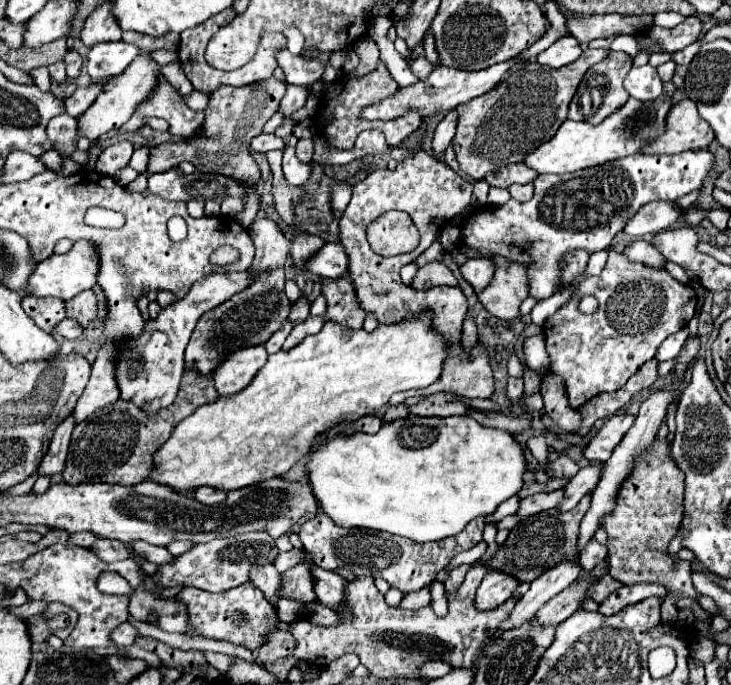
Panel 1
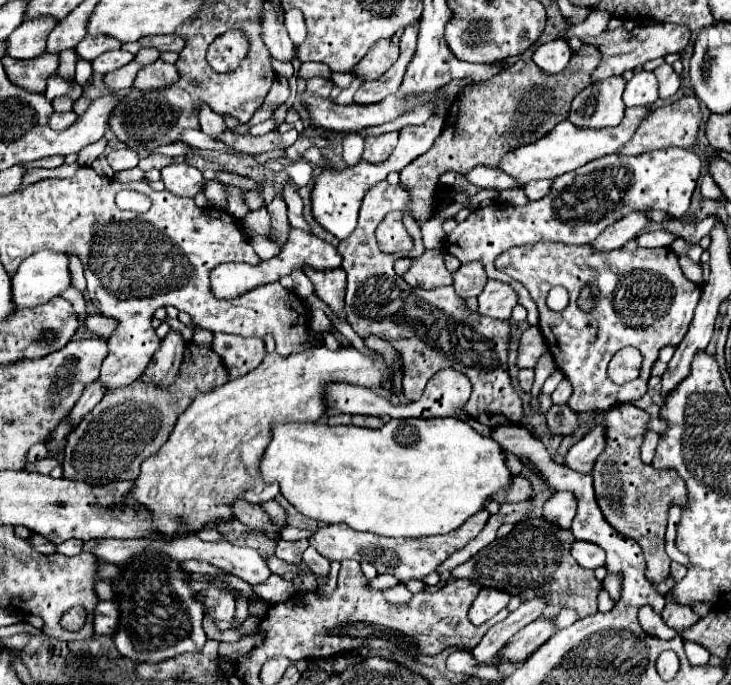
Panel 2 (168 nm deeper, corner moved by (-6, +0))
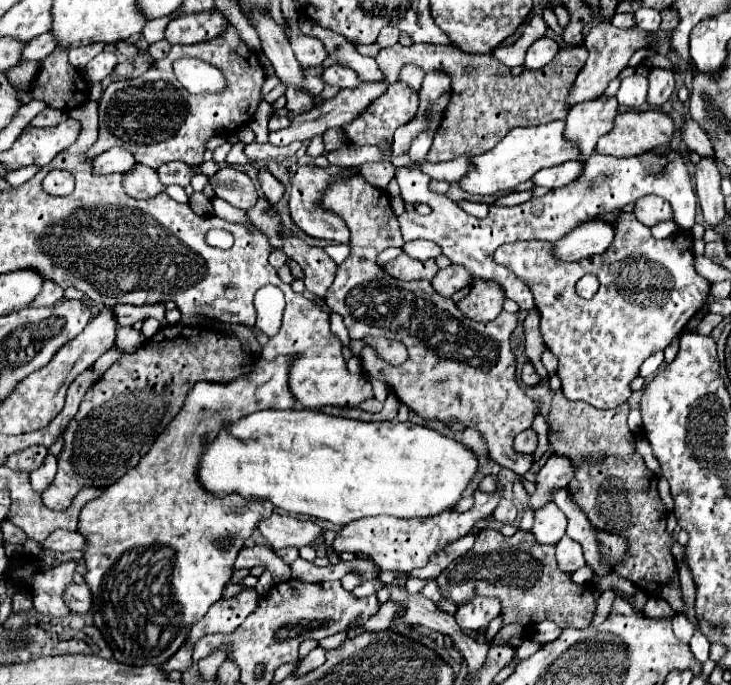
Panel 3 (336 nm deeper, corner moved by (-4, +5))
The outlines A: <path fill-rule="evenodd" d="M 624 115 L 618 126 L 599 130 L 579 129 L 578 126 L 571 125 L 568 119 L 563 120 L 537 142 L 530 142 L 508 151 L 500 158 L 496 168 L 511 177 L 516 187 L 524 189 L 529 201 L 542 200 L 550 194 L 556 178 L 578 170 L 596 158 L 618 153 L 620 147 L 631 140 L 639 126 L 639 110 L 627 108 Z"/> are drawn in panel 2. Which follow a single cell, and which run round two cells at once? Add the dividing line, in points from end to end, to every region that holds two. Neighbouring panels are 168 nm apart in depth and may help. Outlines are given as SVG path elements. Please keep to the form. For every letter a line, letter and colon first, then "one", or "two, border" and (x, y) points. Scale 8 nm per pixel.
A: two, border (554, 179), (549, 177), (531, 180), (524, 188)

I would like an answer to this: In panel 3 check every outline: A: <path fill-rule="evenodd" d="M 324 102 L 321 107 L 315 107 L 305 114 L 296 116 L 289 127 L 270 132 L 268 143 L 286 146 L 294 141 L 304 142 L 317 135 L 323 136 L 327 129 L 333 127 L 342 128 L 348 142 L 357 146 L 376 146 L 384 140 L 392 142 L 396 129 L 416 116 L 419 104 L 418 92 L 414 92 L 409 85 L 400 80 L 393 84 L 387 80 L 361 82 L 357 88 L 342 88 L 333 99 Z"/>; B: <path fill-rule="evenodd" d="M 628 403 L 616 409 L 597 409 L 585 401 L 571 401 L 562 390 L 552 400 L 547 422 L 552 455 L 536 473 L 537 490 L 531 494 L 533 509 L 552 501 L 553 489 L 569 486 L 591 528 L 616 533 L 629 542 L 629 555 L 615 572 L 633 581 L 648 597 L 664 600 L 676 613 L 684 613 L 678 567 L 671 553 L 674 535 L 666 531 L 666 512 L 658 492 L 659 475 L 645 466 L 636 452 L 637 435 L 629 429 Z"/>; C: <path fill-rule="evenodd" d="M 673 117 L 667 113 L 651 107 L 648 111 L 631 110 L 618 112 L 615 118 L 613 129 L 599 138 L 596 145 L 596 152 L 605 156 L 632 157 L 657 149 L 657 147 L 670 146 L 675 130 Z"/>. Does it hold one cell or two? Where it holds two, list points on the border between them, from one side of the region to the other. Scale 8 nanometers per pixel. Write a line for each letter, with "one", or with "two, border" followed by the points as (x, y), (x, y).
A: two, border (389, 83), (384, 93), (360, 115), (342, 128)
B: two, border (552, 453), (567, 456), (575, 468), (574, 477), (568, 485)
C: one

